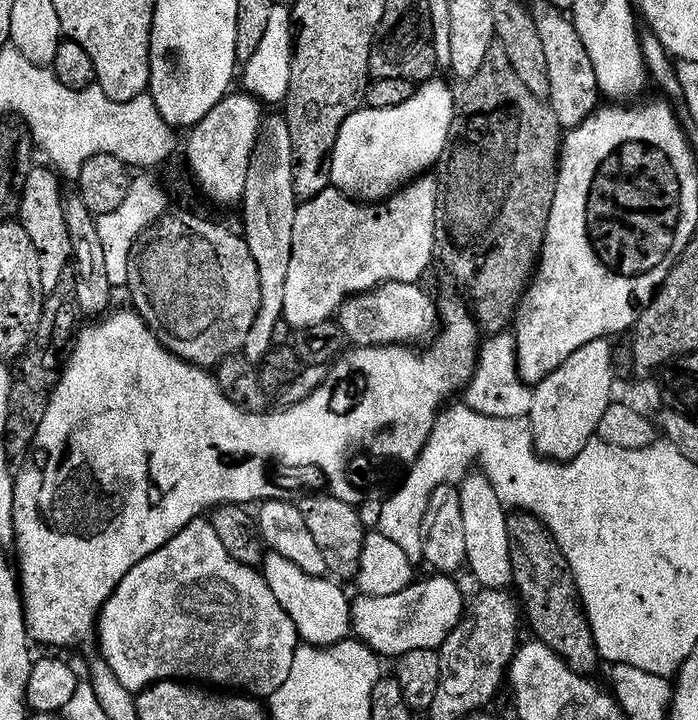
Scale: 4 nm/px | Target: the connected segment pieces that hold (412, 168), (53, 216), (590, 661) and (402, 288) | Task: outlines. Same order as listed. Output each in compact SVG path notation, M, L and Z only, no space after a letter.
M433 78L427 84L419 85L410 102L402 102L402 106L394 106L390 110L361 107L360 111L350 114L350 118L346 118L340 128L338 142L330 157L331 187L357 202L383 202L396 195L399 189L427 173L439 161L448 144L448 135L455 117L456 96L440 78Z
M33 167L31 174L26 178L18 213L19 223L24 225L26 234L30 234L34 250L38 250L38 270L42 274L42 290L45 294L55 290L66 279L67 272L64 271L69 271L72 263L70 230L66 230L64 213L65 193L60 192L61 177L51 167L48 168Z
M516 514L508 521L512 583L522 601L523 615L532 623L532 632L539 643L550 646L576 672L592 674L602 664L588 615L580 602L576 579L556 545L548 527L531 514Z
M394 282L378 286L374 292L352 296L340 307L339 326L349 341L358 348L382 348L385 344L408 346L416 342L412 340L424 340L432 331L437 331L438 304L420 287L419 283Z

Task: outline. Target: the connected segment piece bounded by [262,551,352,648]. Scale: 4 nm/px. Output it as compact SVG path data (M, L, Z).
M269 551L264 557L262 575L270 590L274 590L274 598L278 598L282 610L290 614L296 633L305 645L329 648L331 644L349 639L352 632L352 600L336 585L339 583L335 579L306 574L298 570L290 558L282 558L274 551Z

